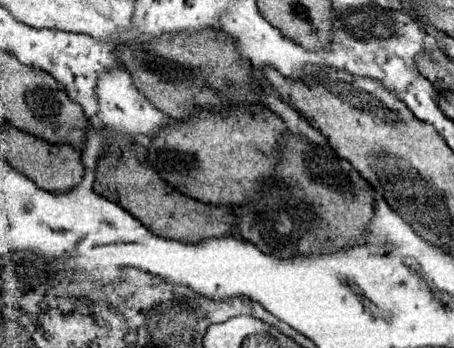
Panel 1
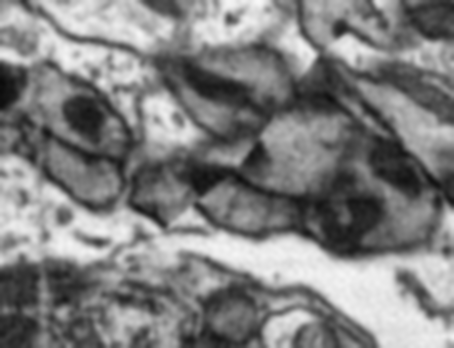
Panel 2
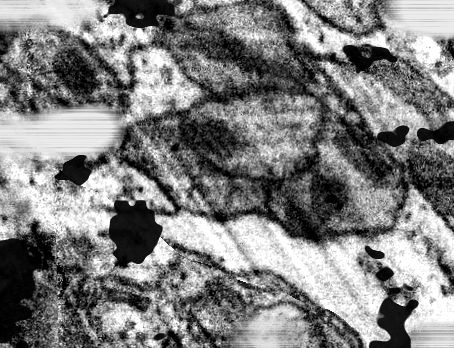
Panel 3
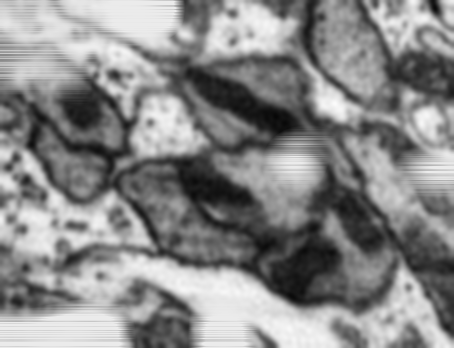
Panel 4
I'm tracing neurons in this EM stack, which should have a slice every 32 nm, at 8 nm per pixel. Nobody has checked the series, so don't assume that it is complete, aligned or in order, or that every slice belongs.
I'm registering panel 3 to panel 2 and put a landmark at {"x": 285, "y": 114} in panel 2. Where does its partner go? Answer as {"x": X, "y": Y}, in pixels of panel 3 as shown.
{"x": 247, "y": 94}

